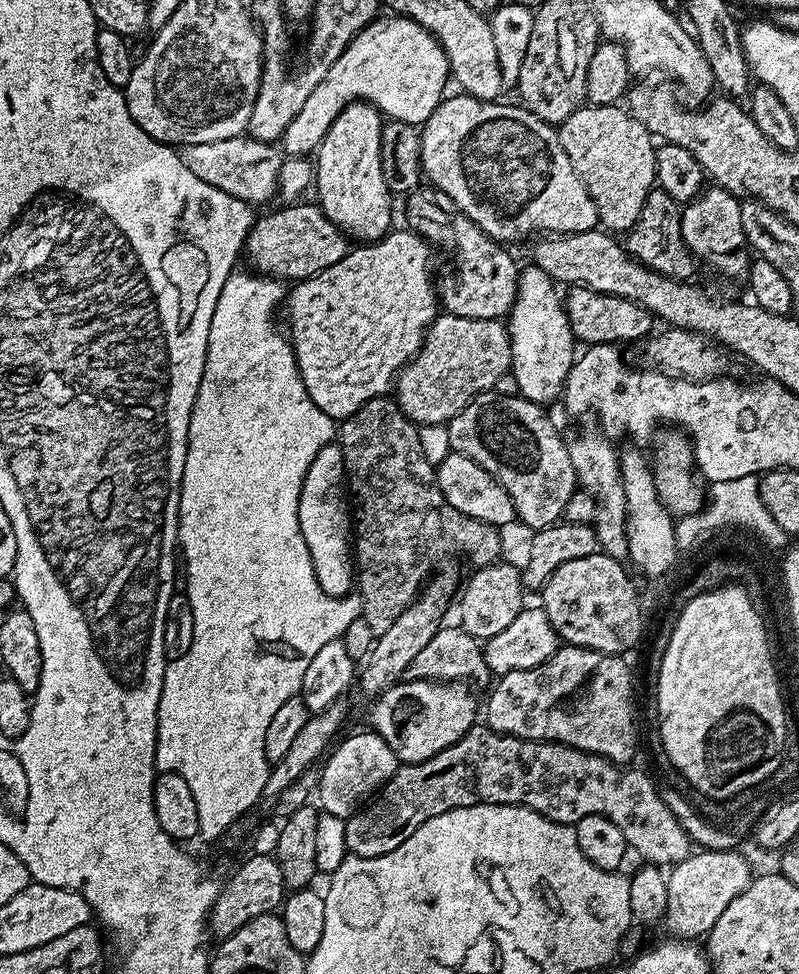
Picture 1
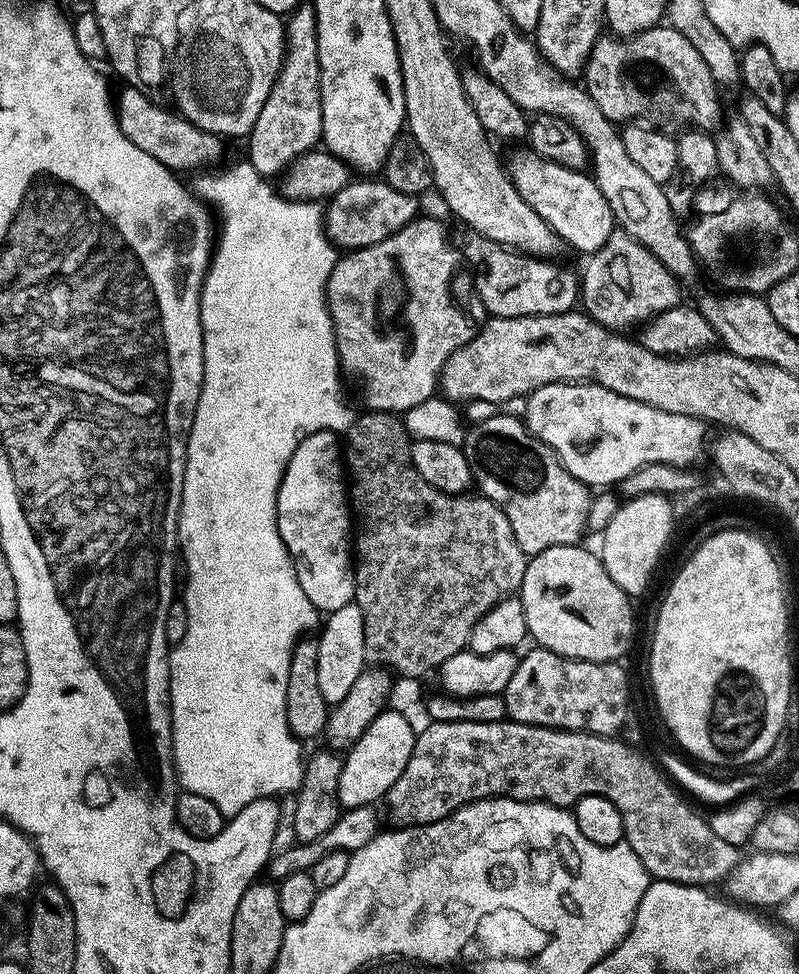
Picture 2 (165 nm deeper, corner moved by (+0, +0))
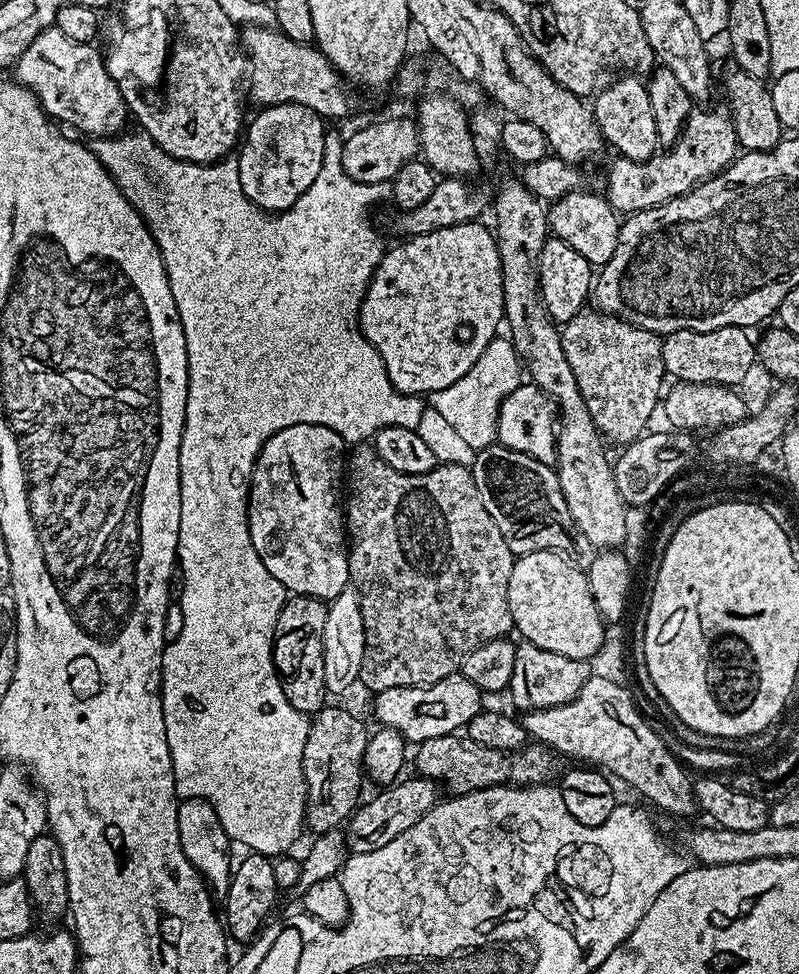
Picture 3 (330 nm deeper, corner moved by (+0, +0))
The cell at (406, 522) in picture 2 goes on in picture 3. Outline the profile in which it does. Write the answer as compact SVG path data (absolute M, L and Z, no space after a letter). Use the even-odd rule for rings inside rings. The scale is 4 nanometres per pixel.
M361 442L351 449L352 457L346 464L346 480L352 483L352 493L346 496L346 532L350 537L348 550L348 579L360 596L362 610L362 626L364 627L364 657L360 681L372 694L391 688L425 688L434 682L442 682L442 678L455 676L463 669L464 660L470 653L491 640L499 640L513 631L512 615L508 609L508 583L512 573L514 557L510 546L506 546L506 538L502 530L486 514L486 506L482 506L482 494L478 494L478 486L474 482L471 467L463 464L440 464L431 468L426 474L407 476L396 472L384 459L376 454L371 443Z

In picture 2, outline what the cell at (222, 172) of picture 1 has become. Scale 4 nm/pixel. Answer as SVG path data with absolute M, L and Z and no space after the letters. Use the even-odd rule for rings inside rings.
M125 87L125 92L118 96L118 119L122 134L138 146L138 150L146 150L150 158L162 162L162 166L171 168L177 174L184 172L195 173L197 170L207 169L220 156L221 141L214 134L202 130L184 119L175 111L167 112L159 108L151 100L147 91L138 87Z

